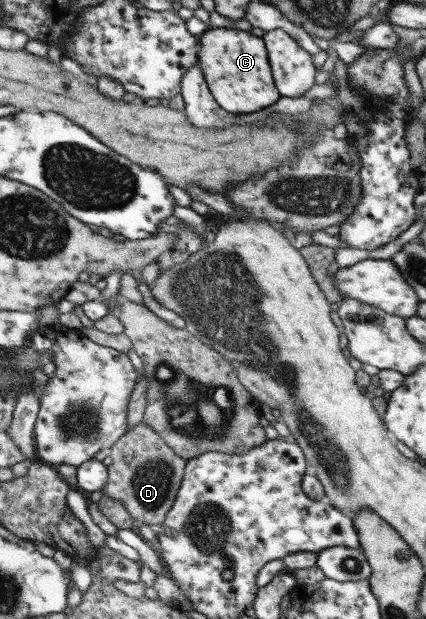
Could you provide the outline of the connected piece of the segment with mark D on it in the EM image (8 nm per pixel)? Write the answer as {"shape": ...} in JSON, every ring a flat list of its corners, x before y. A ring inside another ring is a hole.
{"shape":[[146,423,136,426,118,440,111,448,110,456,112,464,108,466,109,482,106,488,102,490,104,495,122,501,130,514,143,524,148,524,153,529,164,525,168,512,172,510,174,501,177,500,182,482,185,479,188,460,180,456,170,444,166,444,166,440]]}

